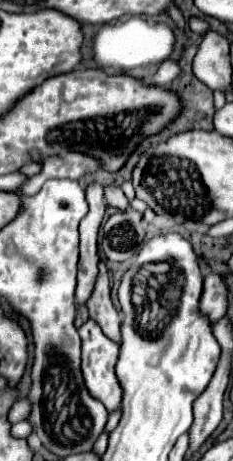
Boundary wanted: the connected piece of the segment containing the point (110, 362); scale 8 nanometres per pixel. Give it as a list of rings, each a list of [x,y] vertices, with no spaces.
[[[89,319],[83,327],[79,327],[79,337],[81,337],[81,371],[83,371],[83,381],[87,391],[101,401],[107,411],[119,411],[121,409],[121,385],[115,377],[115,363],[117,363],[117,355],[119,355],[119,345],[113,343],[109,337],[105,337],[105,333],[101,331],[101,327]]]

